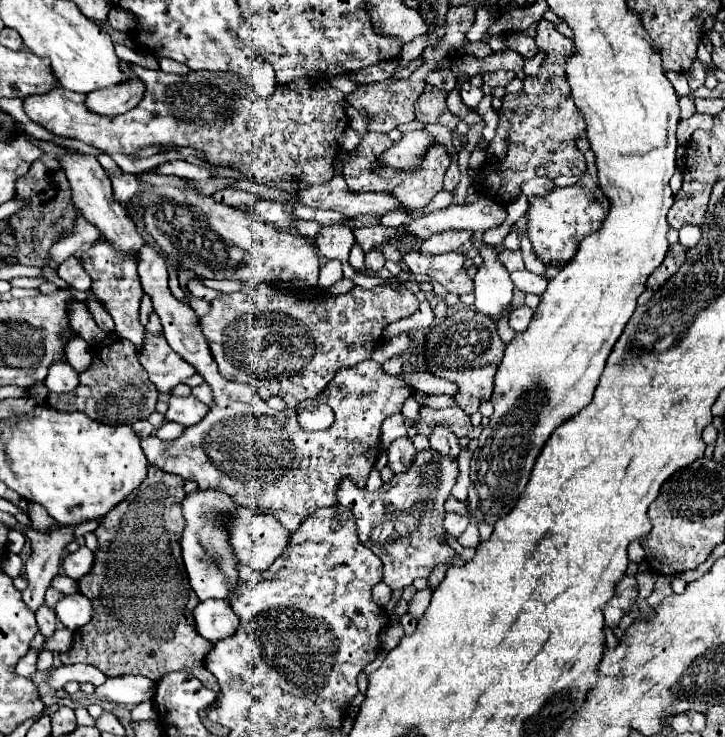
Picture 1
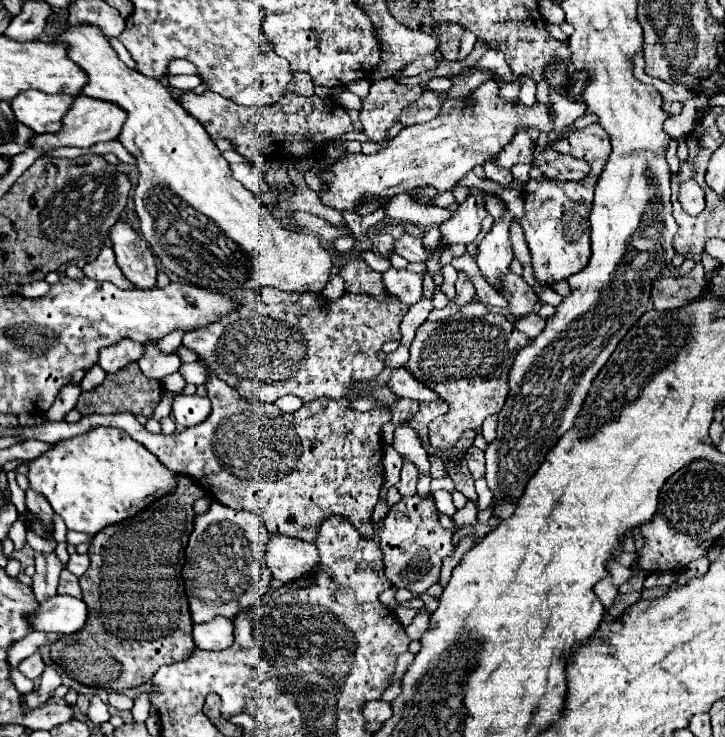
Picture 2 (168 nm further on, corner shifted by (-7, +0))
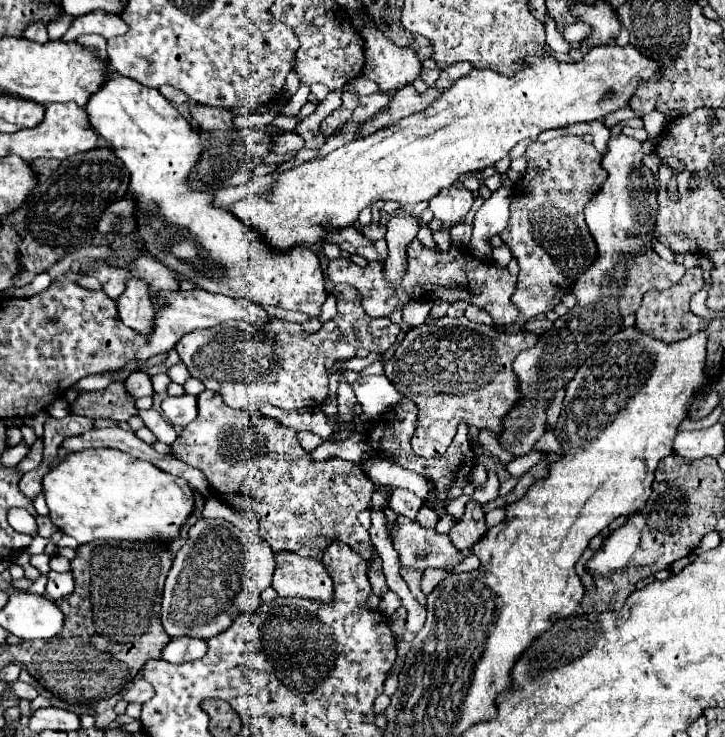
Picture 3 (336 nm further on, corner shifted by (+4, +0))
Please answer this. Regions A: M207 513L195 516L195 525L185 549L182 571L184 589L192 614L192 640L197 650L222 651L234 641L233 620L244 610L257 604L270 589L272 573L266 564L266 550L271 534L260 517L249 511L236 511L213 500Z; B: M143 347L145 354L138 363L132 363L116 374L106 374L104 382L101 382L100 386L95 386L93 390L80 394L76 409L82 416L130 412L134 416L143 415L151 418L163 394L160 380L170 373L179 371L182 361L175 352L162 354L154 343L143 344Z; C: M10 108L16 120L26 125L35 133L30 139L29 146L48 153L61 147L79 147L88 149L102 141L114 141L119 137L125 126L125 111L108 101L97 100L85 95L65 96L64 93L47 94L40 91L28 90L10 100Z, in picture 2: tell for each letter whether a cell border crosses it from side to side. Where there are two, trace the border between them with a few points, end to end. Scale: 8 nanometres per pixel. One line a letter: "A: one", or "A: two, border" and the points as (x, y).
A: two, border (232, 620), (218, 615), (212, 620), (194, 625)
B: two, border (137, 363), (139, 370), (144, 375), (159, 382)
C: two, border (74, 97), (63, 114), (58, 129), (54, 132), (35, 134)

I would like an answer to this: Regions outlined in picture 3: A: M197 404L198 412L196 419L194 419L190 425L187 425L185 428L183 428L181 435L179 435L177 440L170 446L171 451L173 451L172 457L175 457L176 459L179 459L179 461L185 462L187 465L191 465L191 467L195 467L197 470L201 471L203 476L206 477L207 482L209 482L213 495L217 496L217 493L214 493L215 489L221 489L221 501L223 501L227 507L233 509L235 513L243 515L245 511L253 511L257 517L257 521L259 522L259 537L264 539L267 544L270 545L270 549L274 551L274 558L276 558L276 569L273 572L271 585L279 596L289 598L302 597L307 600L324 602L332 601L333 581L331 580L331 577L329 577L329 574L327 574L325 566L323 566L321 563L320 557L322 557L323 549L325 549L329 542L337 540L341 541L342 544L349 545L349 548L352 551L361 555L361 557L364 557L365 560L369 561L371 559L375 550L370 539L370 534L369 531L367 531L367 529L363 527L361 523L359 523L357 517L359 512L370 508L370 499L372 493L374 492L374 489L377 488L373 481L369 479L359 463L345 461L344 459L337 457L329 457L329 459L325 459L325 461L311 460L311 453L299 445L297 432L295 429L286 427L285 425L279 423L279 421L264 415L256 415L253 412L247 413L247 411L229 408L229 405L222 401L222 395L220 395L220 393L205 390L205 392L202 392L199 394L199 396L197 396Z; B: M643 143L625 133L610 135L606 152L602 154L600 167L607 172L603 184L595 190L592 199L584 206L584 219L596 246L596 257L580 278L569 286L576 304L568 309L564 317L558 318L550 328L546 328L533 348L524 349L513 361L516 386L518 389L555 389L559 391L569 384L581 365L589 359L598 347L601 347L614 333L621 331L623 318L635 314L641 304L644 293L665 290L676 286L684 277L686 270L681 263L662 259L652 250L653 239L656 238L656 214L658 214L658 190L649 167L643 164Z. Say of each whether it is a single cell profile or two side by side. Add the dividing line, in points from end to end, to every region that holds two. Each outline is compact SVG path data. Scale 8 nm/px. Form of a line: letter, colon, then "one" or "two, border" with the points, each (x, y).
A: two, border (274, 552), (280, 550), (292, 551), (319, 560)
B: two, border (651, 250), (639, 254), (626, 274), (625, 285), (618, 296), (618, 308), (624, 316)

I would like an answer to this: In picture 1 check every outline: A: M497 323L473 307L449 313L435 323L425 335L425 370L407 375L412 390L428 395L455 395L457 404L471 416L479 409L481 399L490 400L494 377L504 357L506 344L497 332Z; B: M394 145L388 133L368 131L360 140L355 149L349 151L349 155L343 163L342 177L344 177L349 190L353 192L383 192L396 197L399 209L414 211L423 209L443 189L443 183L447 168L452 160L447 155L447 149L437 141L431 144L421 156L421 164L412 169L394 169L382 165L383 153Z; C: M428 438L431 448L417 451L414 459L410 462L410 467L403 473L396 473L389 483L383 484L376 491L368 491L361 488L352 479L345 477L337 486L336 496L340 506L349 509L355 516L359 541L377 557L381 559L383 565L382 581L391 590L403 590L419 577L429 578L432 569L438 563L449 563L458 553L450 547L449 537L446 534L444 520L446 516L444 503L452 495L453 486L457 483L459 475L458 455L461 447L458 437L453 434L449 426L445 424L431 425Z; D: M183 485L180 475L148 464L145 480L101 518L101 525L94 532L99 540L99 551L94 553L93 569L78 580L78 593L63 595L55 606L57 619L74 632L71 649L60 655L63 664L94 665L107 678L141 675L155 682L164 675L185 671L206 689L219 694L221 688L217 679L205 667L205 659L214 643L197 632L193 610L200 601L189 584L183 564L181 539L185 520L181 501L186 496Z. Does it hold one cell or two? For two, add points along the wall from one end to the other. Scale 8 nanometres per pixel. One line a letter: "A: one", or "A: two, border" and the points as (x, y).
A: two, border (426, 369), (454, 382), (458, 389), (455, 395)
B: one
C: two, border (431, 448), (438, 450), (442, 454), (452, 455), (457, 458)
D: two, border (79, 592), (90, 600), (93, 611), (90, 619), (74, 632)

